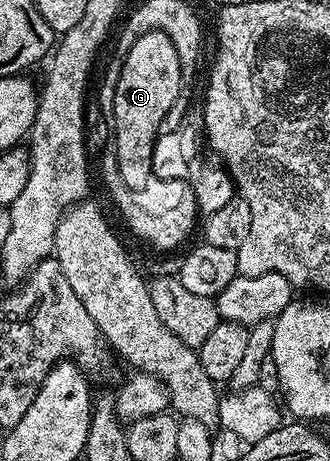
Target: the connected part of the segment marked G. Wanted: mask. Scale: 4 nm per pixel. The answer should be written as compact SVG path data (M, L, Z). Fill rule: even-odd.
M148 31L131 45L122 70L124 78L117 94L117 139L111 148L118 157L119 172L125 175L125 183L129 183L129 187L141 187L145 175L152 173L152 153L163 127L161 122L181 95L179 53L175 53L171 37L162 31Z

